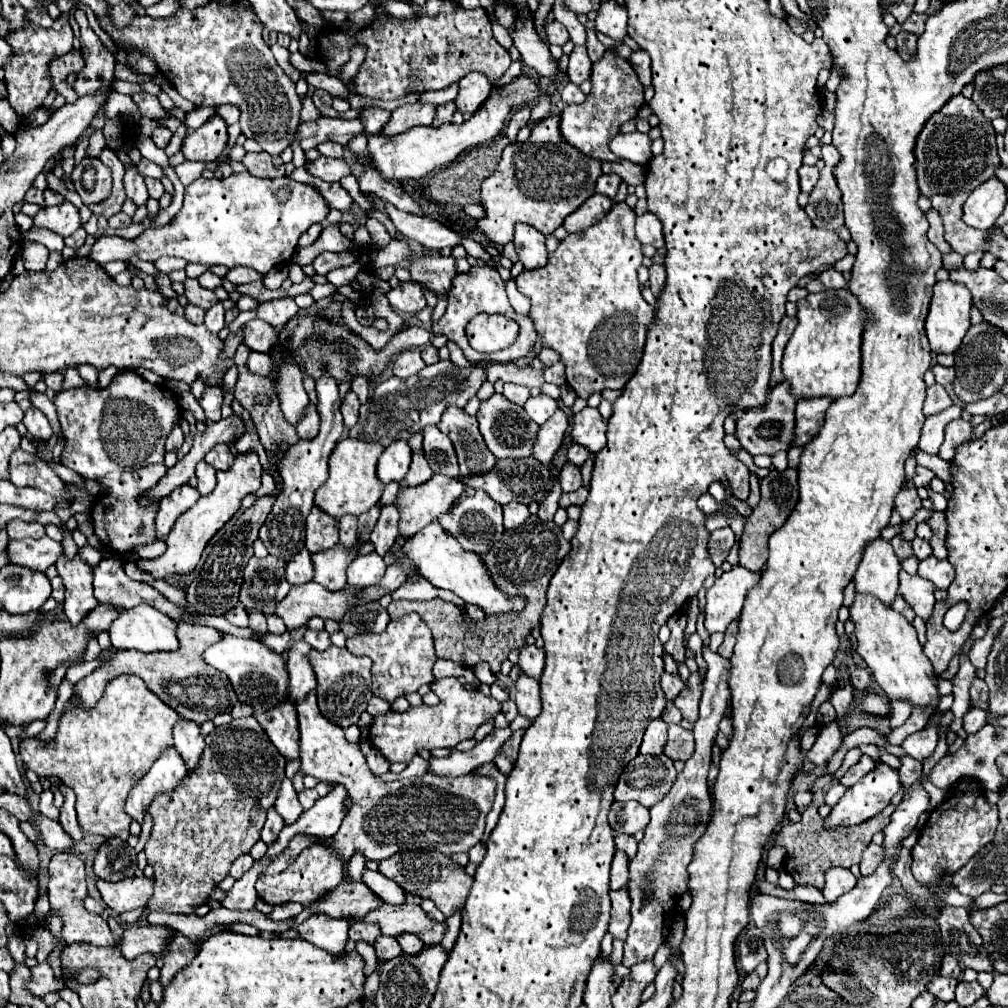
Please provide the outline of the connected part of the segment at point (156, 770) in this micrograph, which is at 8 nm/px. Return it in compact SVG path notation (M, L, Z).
M167 748L163 756L147 772L147 776L143 776L131 788L127 796L125 812L131 816L131 820L143 824L147 808L151 806L153 798L157 794L173 792L185 776L187 776L187 768L183 766L183 760L179 760L179 752L175 752L175 748Z

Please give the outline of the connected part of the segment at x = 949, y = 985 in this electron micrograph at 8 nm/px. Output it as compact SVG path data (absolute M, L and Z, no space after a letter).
M937 976L933 978L929 984L927 984L927 992L931 992L935 998L939 1000L953 1000L955 996L955 986L957 986L957 980L955 978L943 978L943 976Z

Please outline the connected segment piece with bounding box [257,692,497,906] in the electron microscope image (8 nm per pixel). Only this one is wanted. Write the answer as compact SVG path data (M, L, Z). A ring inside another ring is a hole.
M309 692L305 700L295 702L295 708L301 730L301 770L317 780L333 778L343 784L353 798L353 808L345 816L335 838L311 844L281 874L261 876L257 880L257 894L261 900L273 906L285 902L299 902L303 906L311 904L311 900L319 898L323 892L339 886L343 860L349 860L355 850L361 850L367 860L379 862L403 850L431 848L451 856L457 852L469 852L469 848L481 842L485 818L495 800L495 780L471 772L459 778L425 774L417 778L381 782L369 770L359 746L347 742L343 730L321 716L315 692Z

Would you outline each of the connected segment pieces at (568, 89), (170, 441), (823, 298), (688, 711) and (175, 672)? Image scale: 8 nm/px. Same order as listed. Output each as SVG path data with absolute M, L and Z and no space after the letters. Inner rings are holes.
M567 84L567 86L563 86L563 90L561 90L561 100L565 102L565 104L581 104L583 102L583 98L585 98L585 94L579 90L579 86L575 86L575 84Z
M173 428L171 430L171 434L169 434L169 438L167 438L167 452L175 452L175 450L179 450L181 448L181 444L183 444L183 440L185 440L185 436L183 436L183 432L181 432L181 428Z
M847 288L809 294L805 300L799 300L797 306L799 324L783 354L783 376L785 382L789 382L789 392L797 400L851 396L859 384L859 348L867 314L859 308L859 302Z
M695 672L689 676L689 686L673 702L679 708L681 716L691 724L695 724L695 720L699 718L699 692L703 692L703 684L699 674Z
M177 624L179 650L175 650L175 652L143 654L143 652L135 652L135 650L119 650L119 652L115 652L115 656L109 662L101 664L97 670L93 670L89 676L85 676L83 680L79 680L75 684L73 698L65 704L65 710L71 710L75 706L91 710L97 704L99 696L103 694L105 686L113 678L117 678L121 674L135 674L145 682L145 686L157 698L161 698L165 704L169 704L183 718L193 720L197 724L213 720L217 714L231 712L231 708L237 704L237 694L235 694L231 682L227 680L227 676L223 676L221 672L215 672L215 668L211 668L203 660L205 648L215 644L215 640L219 640L219 636L221 636L221 632L217 632L215 628L209 628L209 626Z

